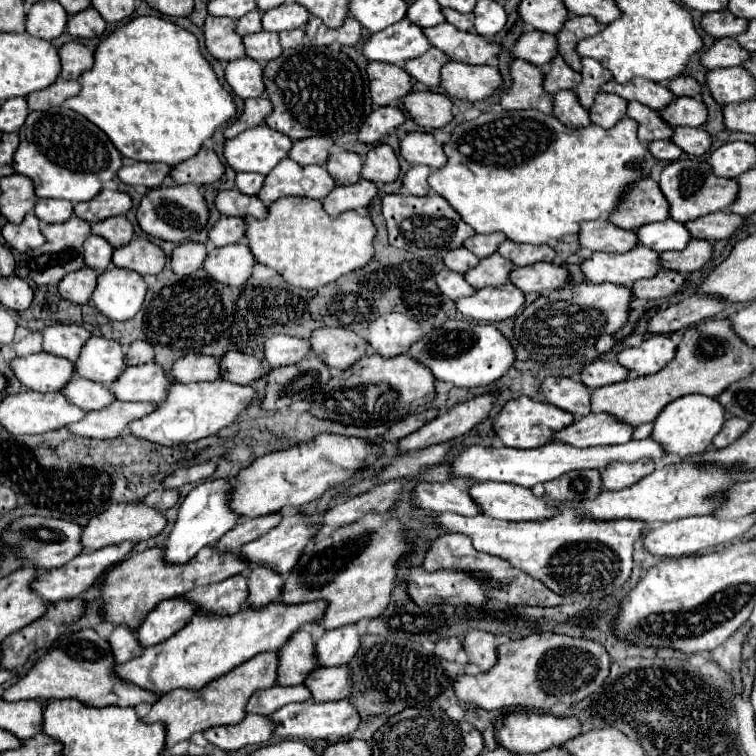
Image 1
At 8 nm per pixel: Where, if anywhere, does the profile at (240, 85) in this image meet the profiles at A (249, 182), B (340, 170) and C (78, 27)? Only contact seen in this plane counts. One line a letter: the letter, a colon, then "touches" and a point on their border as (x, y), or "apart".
A: apart
B: apart
C: apart

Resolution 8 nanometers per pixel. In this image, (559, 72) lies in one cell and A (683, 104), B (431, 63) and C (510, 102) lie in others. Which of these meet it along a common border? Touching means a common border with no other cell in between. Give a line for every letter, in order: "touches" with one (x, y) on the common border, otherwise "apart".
A: apart
B: apart
C: touches (542, 85)

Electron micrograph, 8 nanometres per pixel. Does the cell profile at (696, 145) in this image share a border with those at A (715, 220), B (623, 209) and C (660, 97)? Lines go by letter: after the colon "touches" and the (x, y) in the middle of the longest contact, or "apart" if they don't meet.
A: apart
B: apart
C: apart

